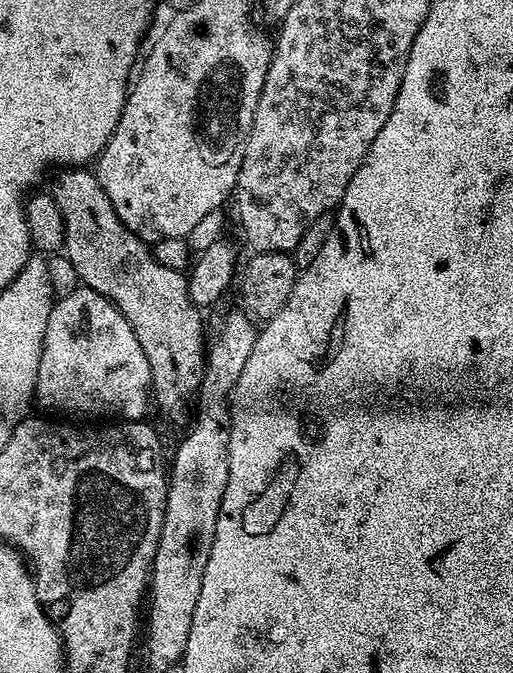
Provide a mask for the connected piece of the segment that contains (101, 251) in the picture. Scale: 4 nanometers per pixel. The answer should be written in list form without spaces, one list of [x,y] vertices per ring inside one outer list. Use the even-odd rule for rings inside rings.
[[[72,166],[64,172],[56,180],[56,190],[54,189],[54,197],[58,204],[58,209],[62,212],[62,218],[65,220],[65,240],[64,247],[62,249],[63,255],[66,257],[67,263],[70,265],[71,271],[76,271],[76,276],[81,285],[90,290],[94,290],[98,294],[102,294],[108,299],[108,301],[118,309],[126,318],[126,322],[130,322],[130,330],[134,330],[134,338],[138,338],[138,346],[142,346],[142,354],[146,354],[146,358],[150,362],[150,378],[152,383],[150,385],[150,396],[156,404],[173,420],[176,424],[187,425],[194,416],[194,401],[200,390],[200,379],[204,373],[204,366],[206,363],[206,344],[204,346],[204,320],[200,317],[202,314],[201,309],[196,306],[194,301],[191,300],[191,296],[188,293],[188,277],[181,269],[171,268],[170,266],[162,266],[156,260],[156,253],[151,247],[139,237],[135,236],[128,229],[118,214],[115,213],[114,206],[111,205],[110,198],[107,197],[106,190],[96,179],[95,175],[91,171],[85,170],[80,166]]]

